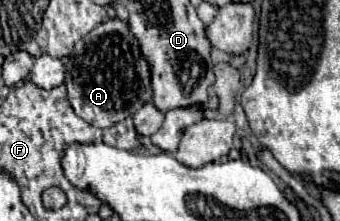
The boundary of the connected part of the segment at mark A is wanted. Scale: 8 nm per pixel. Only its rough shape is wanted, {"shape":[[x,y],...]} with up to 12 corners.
{"shape":[[112,18],[64,60],[68,102],[96,128],[152,100],[150,66]]}

